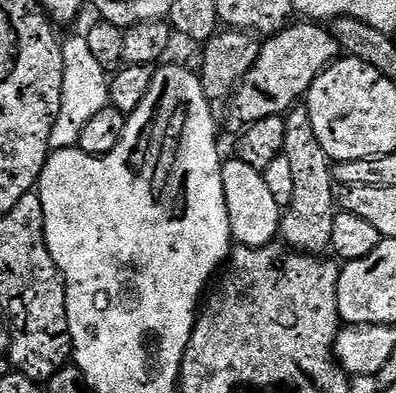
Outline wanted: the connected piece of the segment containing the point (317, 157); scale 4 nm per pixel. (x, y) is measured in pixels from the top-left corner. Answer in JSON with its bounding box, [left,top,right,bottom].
[280,103,336,255]

